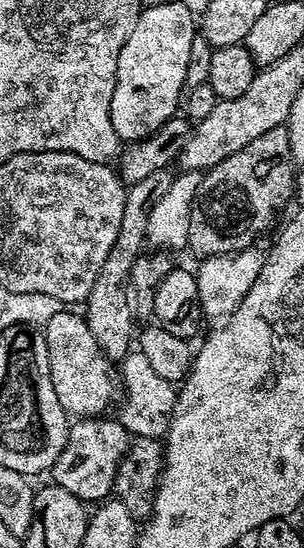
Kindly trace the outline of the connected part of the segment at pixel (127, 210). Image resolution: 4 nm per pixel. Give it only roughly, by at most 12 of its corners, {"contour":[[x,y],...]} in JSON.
{"contour":[[170,169],[129,186],[116,243],[84,302],[92,335],[120,363],[136,337],[128,296]]}

